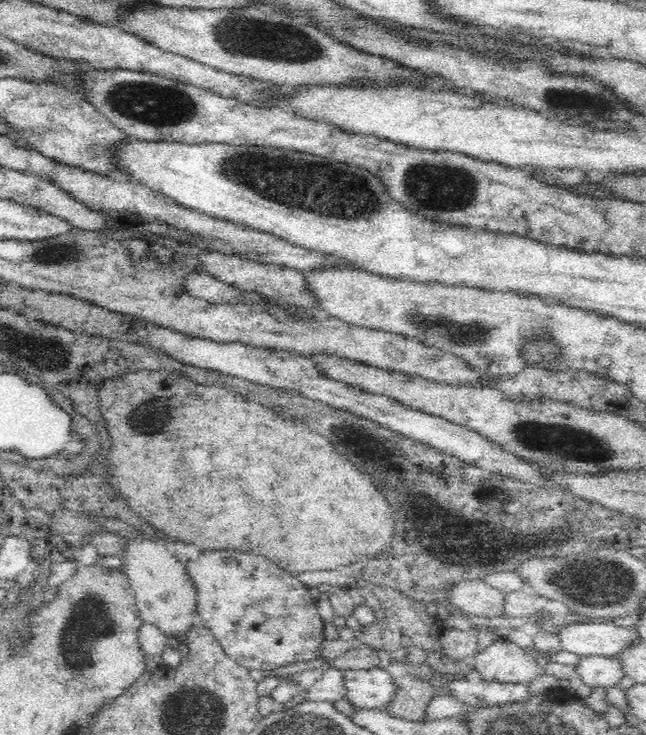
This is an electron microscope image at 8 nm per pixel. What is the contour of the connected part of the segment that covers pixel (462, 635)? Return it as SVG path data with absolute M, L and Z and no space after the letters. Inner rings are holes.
M476 626L467 631L456 628L442 629L438 639L443 646L443 653L451 661L451 665L478 654L476 652L478 650Z

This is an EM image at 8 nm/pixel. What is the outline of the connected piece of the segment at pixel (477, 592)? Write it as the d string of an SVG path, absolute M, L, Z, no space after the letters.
M478 579L454 584L448 592L448 600L467 618L483 619L506 616L509 595Z

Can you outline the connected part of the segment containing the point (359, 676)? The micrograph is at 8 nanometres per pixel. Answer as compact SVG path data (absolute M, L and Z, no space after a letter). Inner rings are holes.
M376 667L370 670L343 671L347 699L360 709L382 709L395 697L395 676L388 670Z

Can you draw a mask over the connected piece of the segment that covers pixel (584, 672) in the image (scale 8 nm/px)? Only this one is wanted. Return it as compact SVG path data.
M585 656L576 665L579 681L589 687L609 688L616 686L624 676L628 676L623 669L621 657L614 656Z

